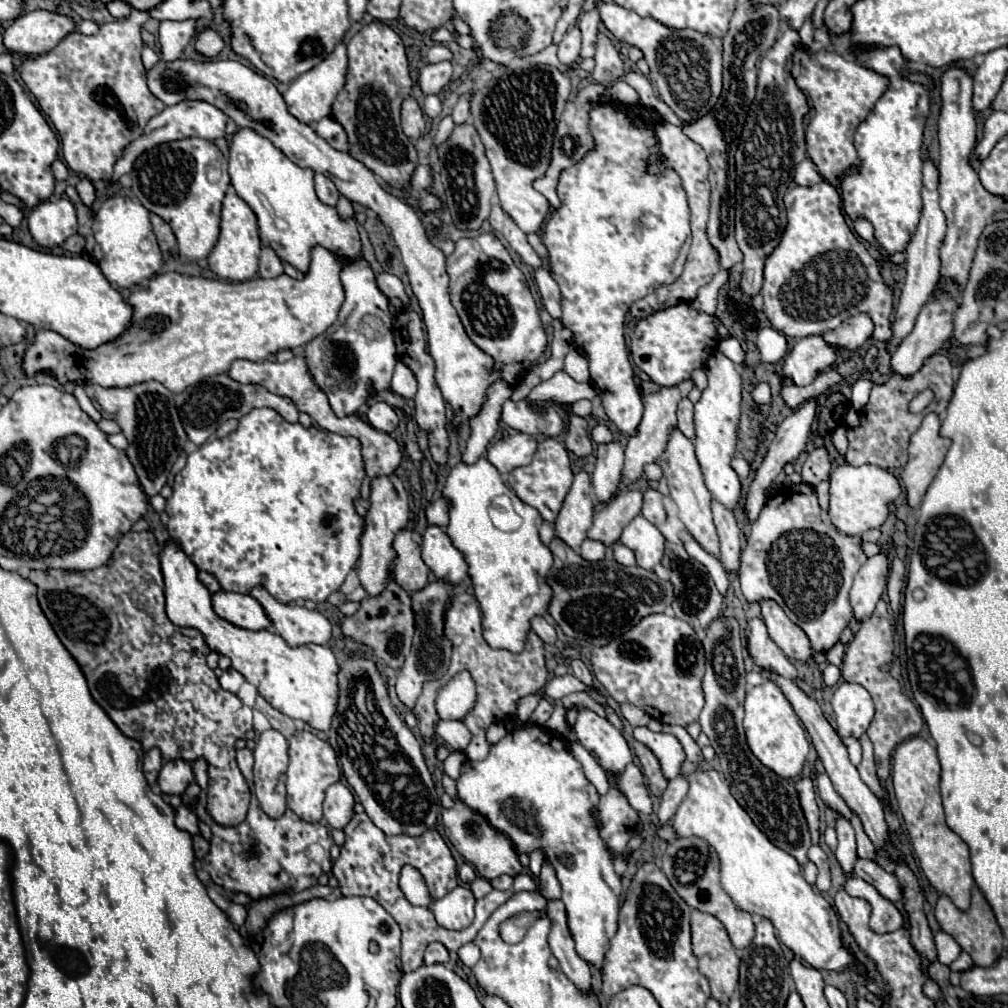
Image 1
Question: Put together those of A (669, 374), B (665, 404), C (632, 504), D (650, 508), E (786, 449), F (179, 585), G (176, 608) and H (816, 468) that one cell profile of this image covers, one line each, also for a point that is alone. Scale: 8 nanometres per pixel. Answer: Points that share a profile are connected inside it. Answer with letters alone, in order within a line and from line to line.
A
B
C
D
E
F G
H

